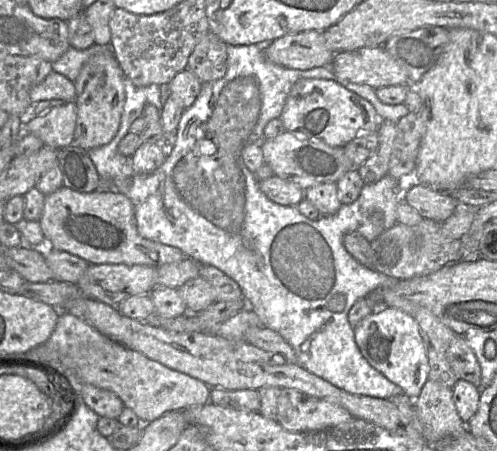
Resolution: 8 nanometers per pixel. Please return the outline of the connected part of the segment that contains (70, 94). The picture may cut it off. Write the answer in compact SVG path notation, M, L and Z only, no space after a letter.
M51 71L43 82L36 85L30 91L32 104L45 100L62 100L74 102L76 99L76 89L74 83L64 75Z

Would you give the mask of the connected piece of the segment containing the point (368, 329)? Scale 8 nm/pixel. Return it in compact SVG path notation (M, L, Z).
M378 307L354 327L354 338L361 354L375 370L398 385L410 399L419 396L428 381L429 362L418 324L412 316L396 308Z

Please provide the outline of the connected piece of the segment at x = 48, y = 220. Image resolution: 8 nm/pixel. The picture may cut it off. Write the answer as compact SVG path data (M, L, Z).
M62 186L45 197L39 220L45 241L51 249L68 252L90 264L127 264L160 267L186 256L176 247L143 238L138 230L134 206L114 189L83 193Z

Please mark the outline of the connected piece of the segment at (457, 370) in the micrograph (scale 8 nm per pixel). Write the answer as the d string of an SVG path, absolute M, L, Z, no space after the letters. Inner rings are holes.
M456 334L447 350L447 359L458 379L466 380L479 387L481 383L481 367L477 357L464 339Z

